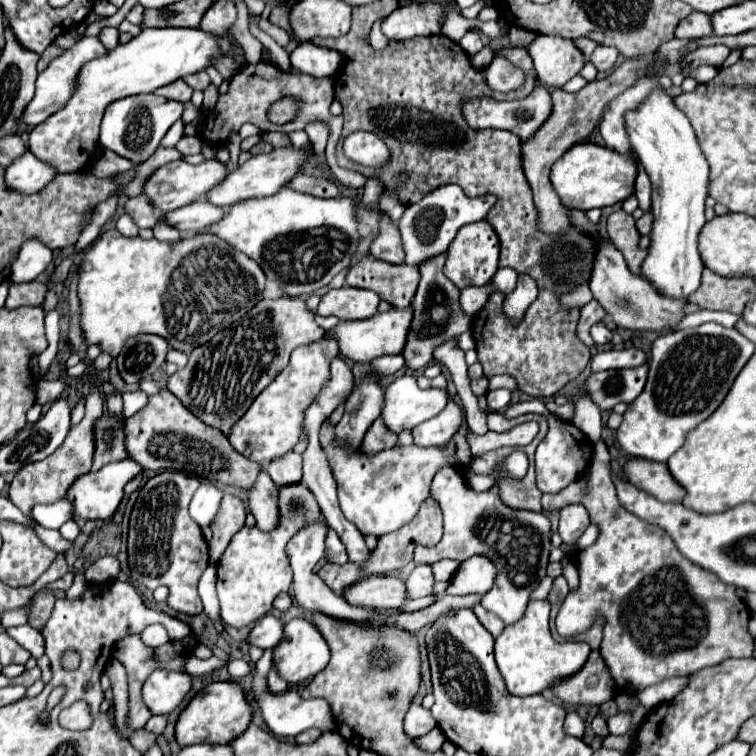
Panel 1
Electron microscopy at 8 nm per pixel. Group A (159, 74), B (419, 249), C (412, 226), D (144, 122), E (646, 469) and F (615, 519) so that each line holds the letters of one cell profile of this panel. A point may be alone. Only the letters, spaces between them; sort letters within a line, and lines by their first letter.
A
B C
D
E
F

